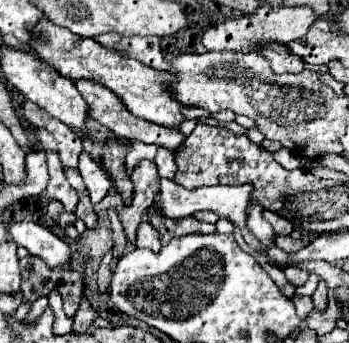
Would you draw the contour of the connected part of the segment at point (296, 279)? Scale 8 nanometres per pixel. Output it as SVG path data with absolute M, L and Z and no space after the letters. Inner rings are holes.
M294 266L284 268L284 274L286 274L286 278L288 278L294 286L302 286L302 284L308 280L308 272L298 270L298 268L294 268Z

